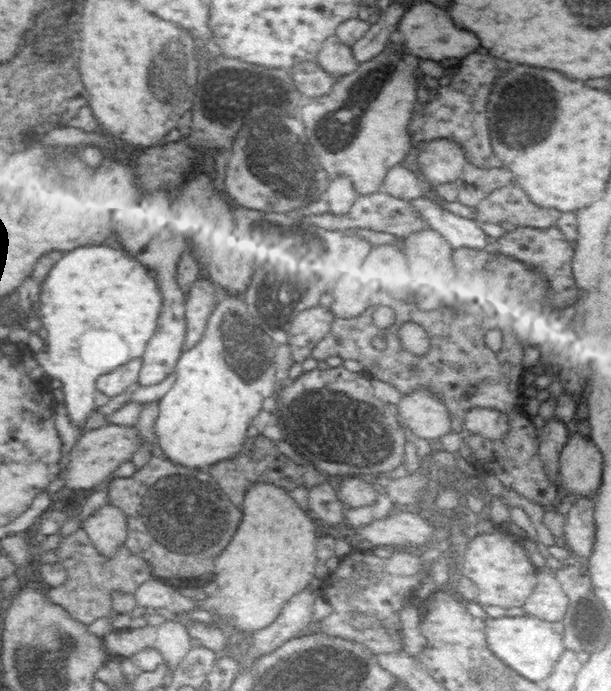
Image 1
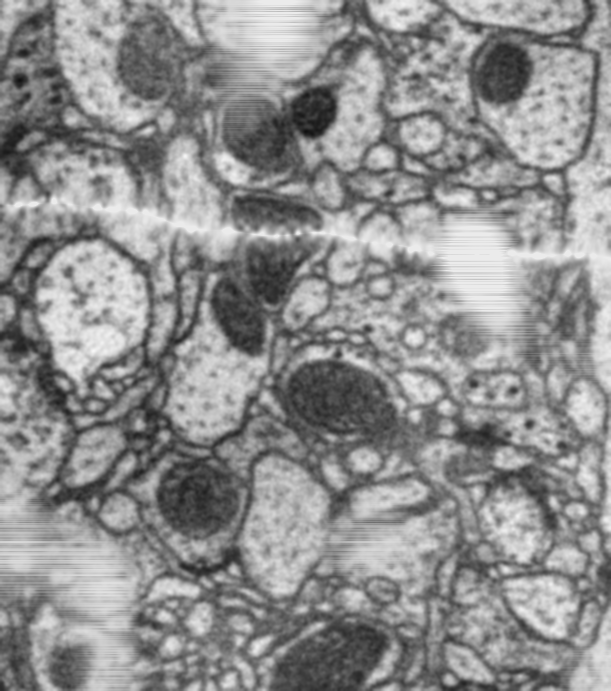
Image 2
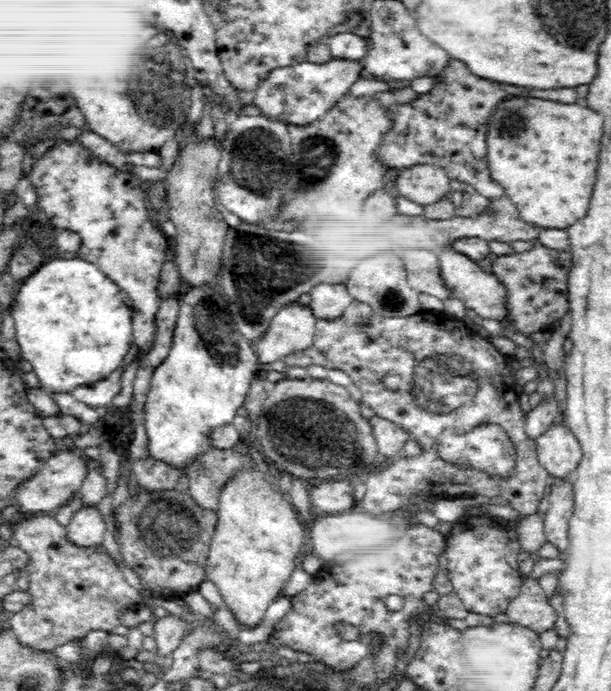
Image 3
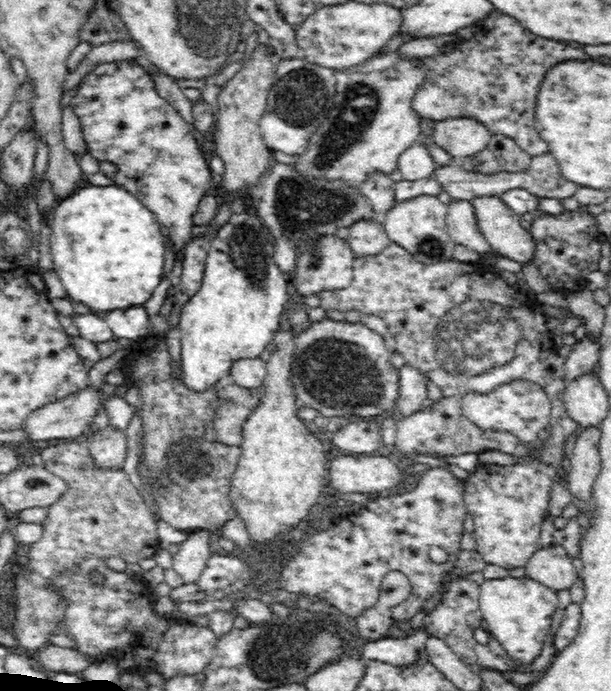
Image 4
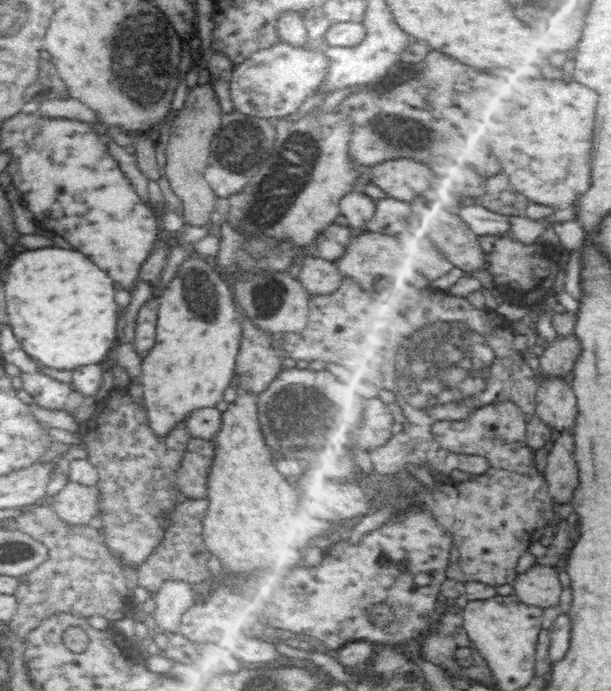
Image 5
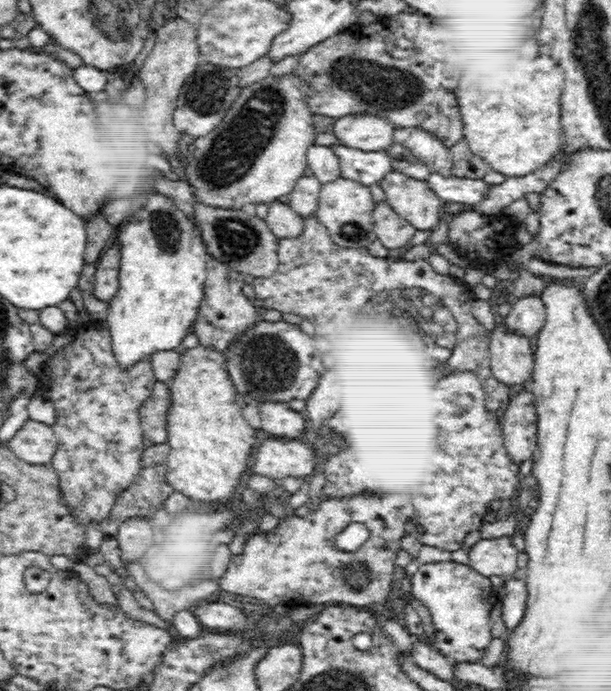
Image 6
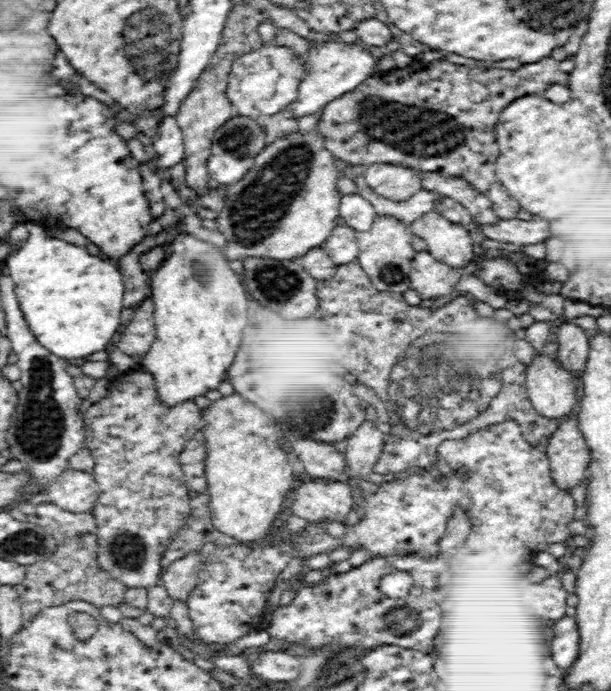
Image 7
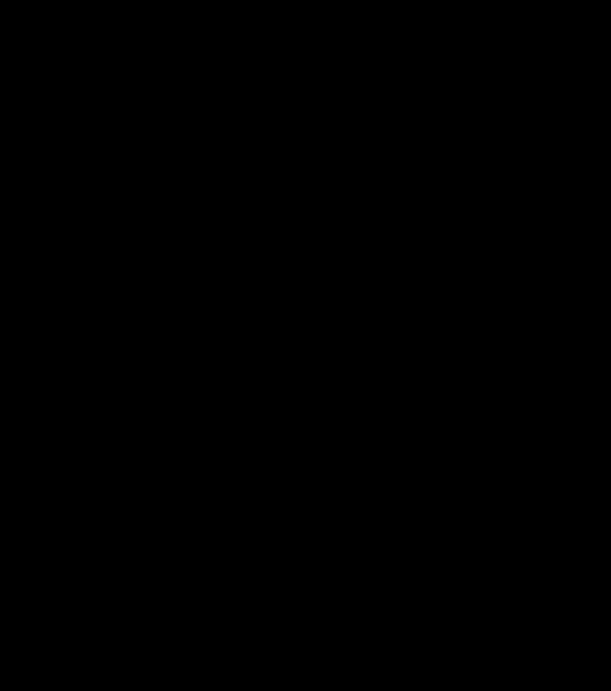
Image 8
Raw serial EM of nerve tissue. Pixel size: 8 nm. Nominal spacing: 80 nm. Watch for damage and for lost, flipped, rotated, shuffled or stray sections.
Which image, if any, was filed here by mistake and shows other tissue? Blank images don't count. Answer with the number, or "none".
none

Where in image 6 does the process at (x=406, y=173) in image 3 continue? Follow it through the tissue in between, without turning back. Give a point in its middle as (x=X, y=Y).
(x=370, y=134)

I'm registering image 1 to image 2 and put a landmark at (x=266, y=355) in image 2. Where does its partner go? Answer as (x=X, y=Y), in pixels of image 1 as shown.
(x=267, y=377)

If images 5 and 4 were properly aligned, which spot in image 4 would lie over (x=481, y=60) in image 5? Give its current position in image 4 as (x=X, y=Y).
(x=545, y=29)

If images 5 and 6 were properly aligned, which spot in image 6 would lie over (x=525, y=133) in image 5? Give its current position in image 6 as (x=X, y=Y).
(x=488, y=100)

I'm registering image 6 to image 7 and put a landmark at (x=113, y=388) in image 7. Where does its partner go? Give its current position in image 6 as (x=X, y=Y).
(x=73, y=337)

